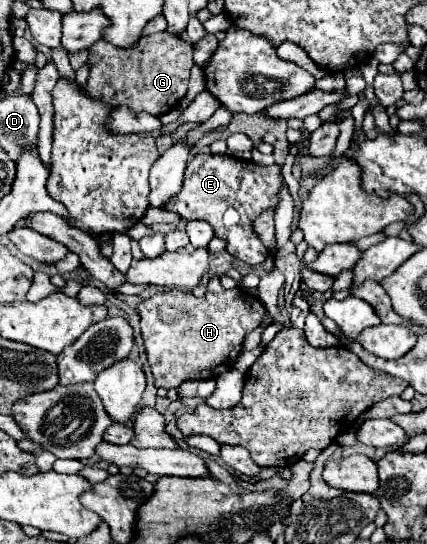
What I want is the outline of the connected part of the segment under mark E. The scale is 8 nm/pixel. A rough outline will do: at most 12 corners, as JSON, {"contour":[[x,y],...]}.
{"contour":[[198,153],[164,209],[208,221],[258,265],[254,219],[278,207],[282,167]]}

